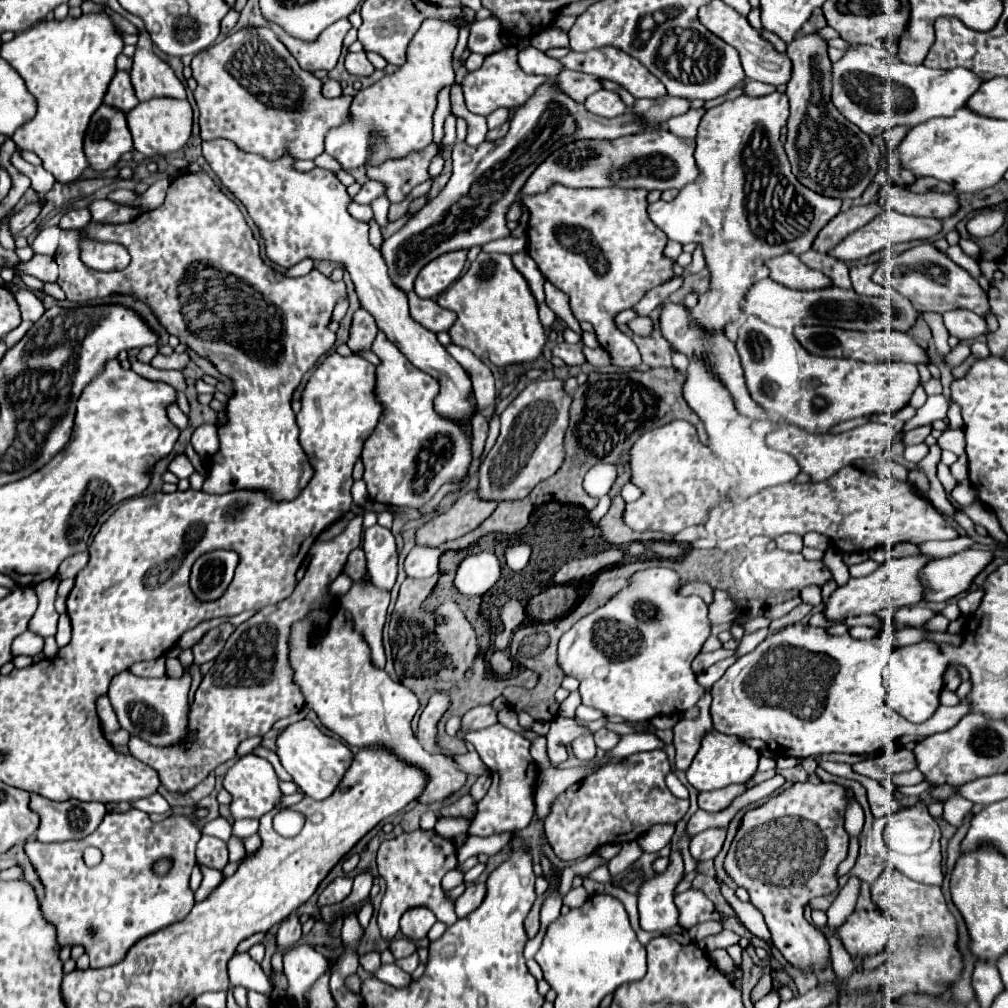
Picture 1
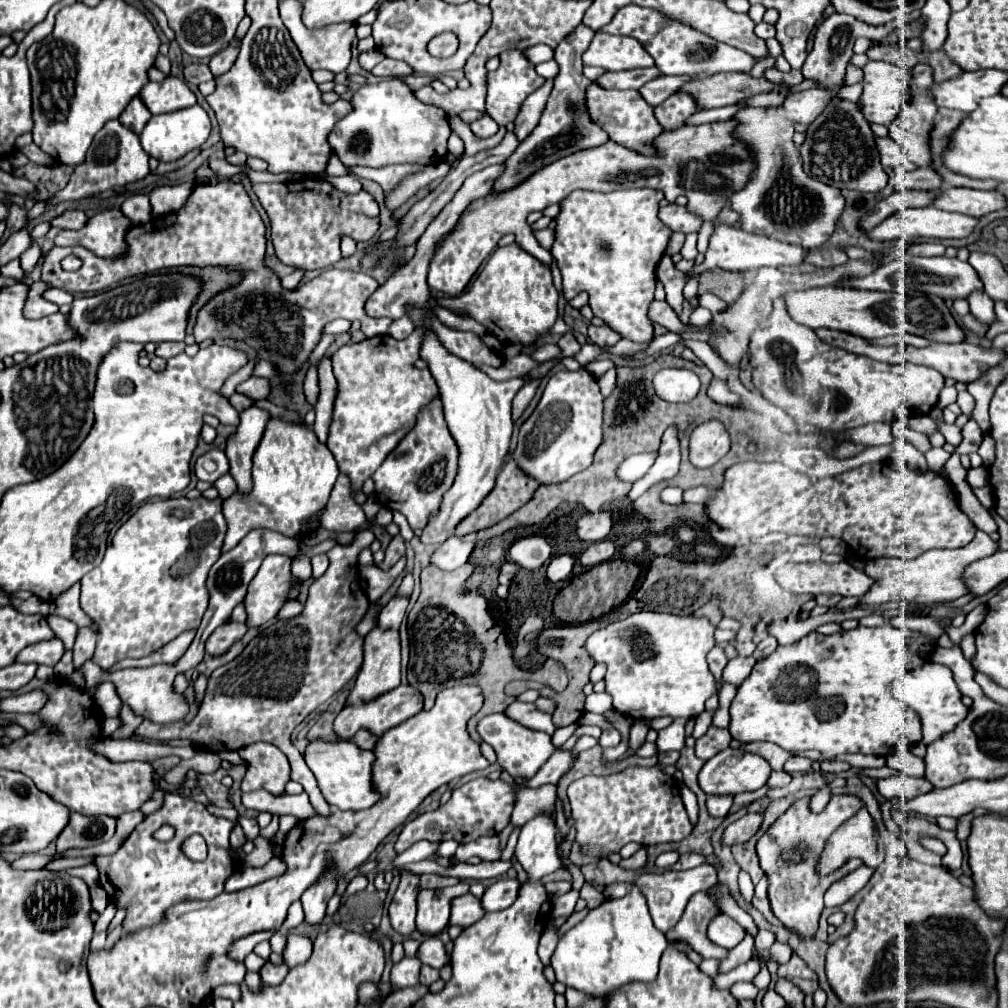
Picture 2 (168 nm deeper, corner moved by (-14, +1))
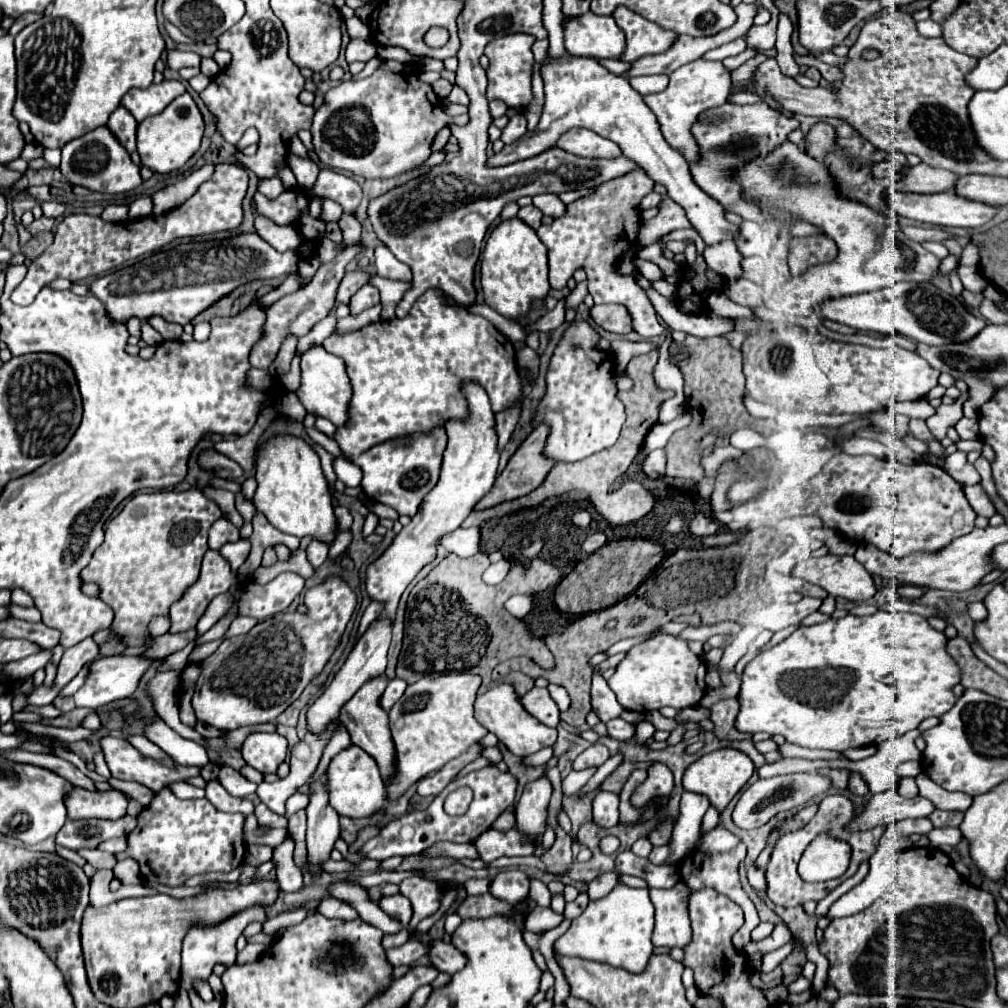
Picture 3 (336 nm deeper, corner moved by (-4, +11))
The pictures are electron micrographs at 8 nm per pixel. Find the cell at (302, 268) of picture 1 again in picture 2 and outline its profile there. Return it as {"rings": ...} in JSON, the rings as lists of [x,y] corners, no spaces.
{"rings":[[[295,269],[291,274],[281,279],[281,285],[284,289],[295,289],[297,284],[303,278],[304,272],[301,269]]]}

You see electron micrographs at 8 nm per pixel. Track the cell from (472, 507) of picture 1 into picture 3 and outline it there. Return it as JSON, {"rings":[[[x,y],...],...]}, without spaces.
{"rings":[[[538,425],[538,427],[532,431],[532,435],[530,435],[530,437],[520,445],[520,449],[512,455],[512,459],[508,461],[506,469],[504,469],[502,475],[496,479],[494,487],[492,487],[490,493],[476,505],[476,509],[488,509],[488,507],[494,507],[494,505],[498,505],[498,503],[502,503],[502,501],[518,499],[518,497],[522,497],[522,495],[526,495],[526,493],[532,493],[534,489],[538,489],[538,487],[544,483],[546,475],[548,475],[550,469],[556,465],[556,461],[552,461],[552,459],[548,459],[548,457],[544,455],[544,445],[546,445],[548,435],[550,435],[548,425]]]}

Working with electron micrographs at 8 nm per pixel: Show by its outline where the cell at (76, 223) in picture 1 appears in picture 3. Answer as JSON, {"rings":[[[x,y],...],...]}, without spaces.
{"rings":[[[42,203],[40,207],[42,207],[44,215],[46,217],[52,217],[52,219],[62,217],[64,215],[64,209],[66,209],[66,205],[58,205],[58,203]]]}

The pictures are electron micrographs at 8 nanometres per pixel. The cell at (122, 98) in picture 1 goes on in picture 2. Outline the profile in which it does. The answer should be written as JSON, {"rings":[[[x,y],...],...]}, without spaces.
{"rings":[[[136,95],[136,97],[132,97],[132,101],[126,105],[124,113],[120,115],[120,123],[130,127],[132,131],[140,133],[150,117],[152,117],[152,113],[148,111],[148,107],[144,107],[140,95]]]}

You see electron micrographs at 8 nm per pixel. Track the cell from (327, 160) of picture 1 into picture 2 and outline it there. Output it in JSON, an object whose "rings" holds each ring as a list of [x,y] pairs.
{"rings":[[[390,165],[384,169],[370,169],[370,167],[348,167],[348,171],[360,179],[370,179],[382,185],[384,191],[394,189],[408,173],[414,173],[422,167],[418,165]]]}

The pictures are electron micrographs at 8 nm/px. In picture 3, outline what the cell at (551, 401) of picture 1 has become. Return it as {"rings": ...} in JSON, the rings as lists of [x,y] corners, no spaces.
{"rings":[[[574,321],[554,349],[550,369],[546,373],[546,397],[540,401],[534,417],[534,425],[550,425],[546,457],[554,461],[580,461],[612,447],[626,421],[624,405],[616,397],[618,389],[612,381],[616,369],[614,355],[598,349],[598,341],[600,333],[590,321]]]}

